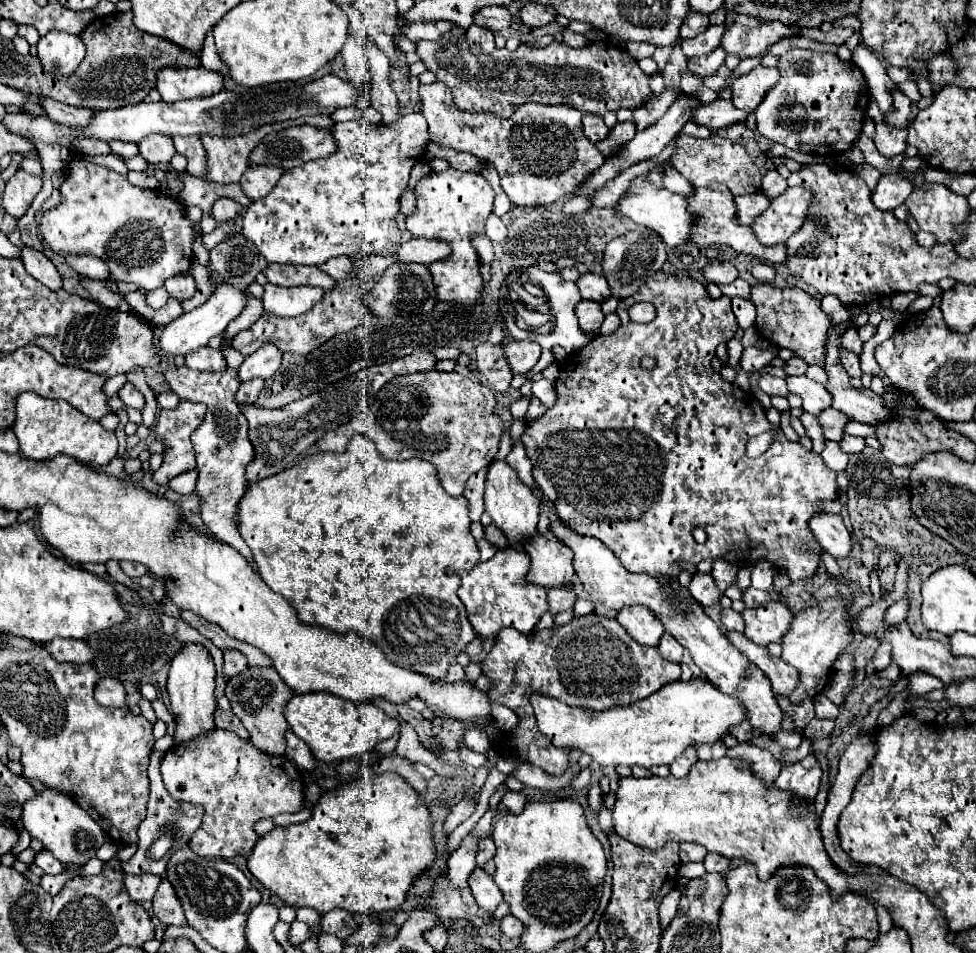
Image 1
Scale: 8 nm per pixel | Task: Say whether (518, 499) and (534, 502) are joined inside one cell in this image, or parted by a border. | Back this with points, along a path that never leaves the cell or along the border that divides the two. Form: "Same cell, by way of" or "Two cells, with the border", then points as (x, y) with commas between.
Same cell, by way of (526, 501)

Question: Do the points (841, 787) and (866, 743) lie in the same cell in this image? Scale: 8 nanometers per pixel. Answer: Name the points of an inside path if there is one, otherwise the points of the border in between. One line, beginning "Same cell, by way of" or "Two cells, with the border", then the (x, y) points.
Same cell, by way of (857, 767)

